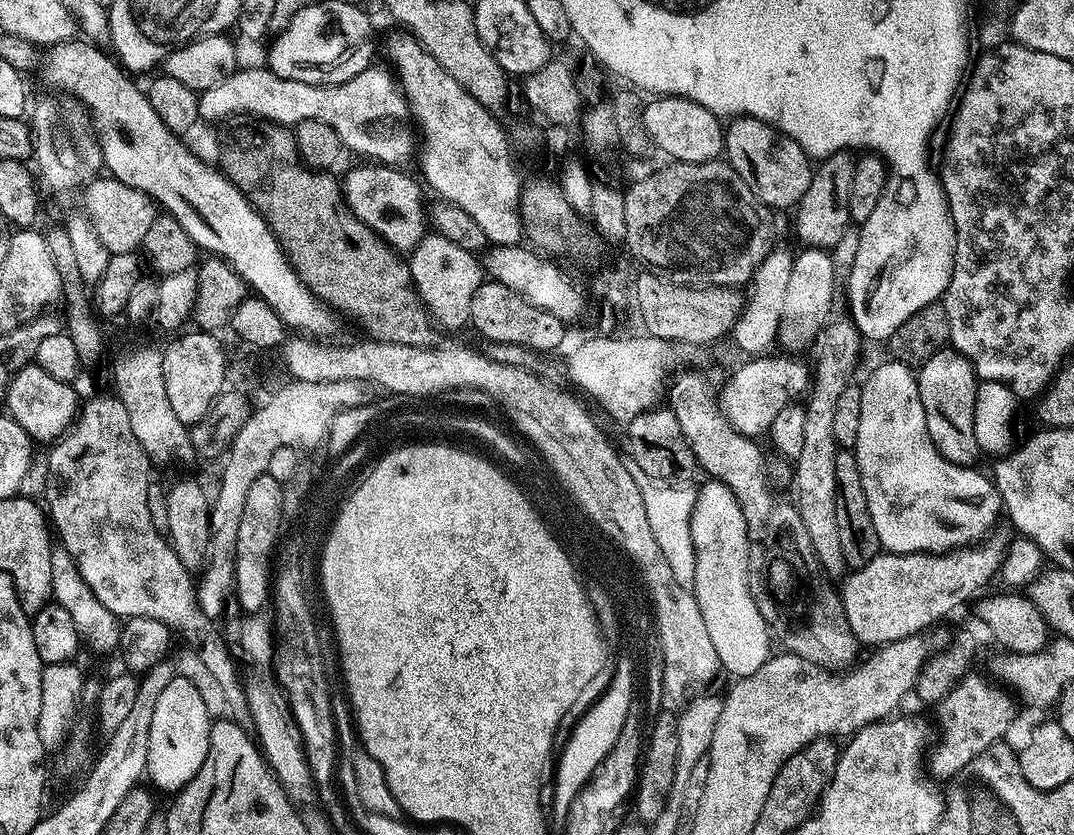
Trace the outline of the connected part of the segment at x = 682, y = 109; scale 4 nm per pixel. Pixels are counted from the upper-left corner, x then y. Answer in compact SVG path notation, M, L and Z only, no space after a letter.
M660 96L645 103L646 130L654 138L657 149L668 158L681 164L697 164L721 159L724 150L725 125L721 117L715 116L706 106L681 96Z

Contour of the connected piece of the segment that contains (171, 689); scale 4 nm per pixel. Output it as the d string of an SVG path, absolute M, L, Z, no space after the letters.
M179 678L172 680L166 690L158 698L158 706L154 706L154 722L150 722L150 754L148 755L147 775L152 776L152 780L164 792L175 794L202 770L202 762L206 762L206 750L210 742L210 730L214 720L208 715L206 705L202 702L202 697L198 695L198 690L194 690L194 685Z

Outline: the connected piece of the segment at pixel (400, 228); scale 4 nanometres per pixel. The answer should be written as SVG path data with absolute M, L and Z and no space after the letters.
M364 162L361 168L352 168L342 176L342 199L348 209L363 222L371 232L381 237L387 247L397 253L411 253L426 235L426 204L421 181L407 176L396 166L379 162Z

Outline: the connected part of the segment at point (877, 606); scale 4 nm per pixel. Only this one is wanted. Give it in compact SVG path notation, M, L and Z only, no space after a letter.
M989 542L979 543L969 550L957 550L949 554L915 554L912 552L885 552L875 556L866 566L853 568L843 577L844 588L839 589L840 601L846 614L846 622L861 645L883 646L902 638L927 633L928 628L944 620L955 608L960 608L971 596L976 596L999 573L1002 548Z

